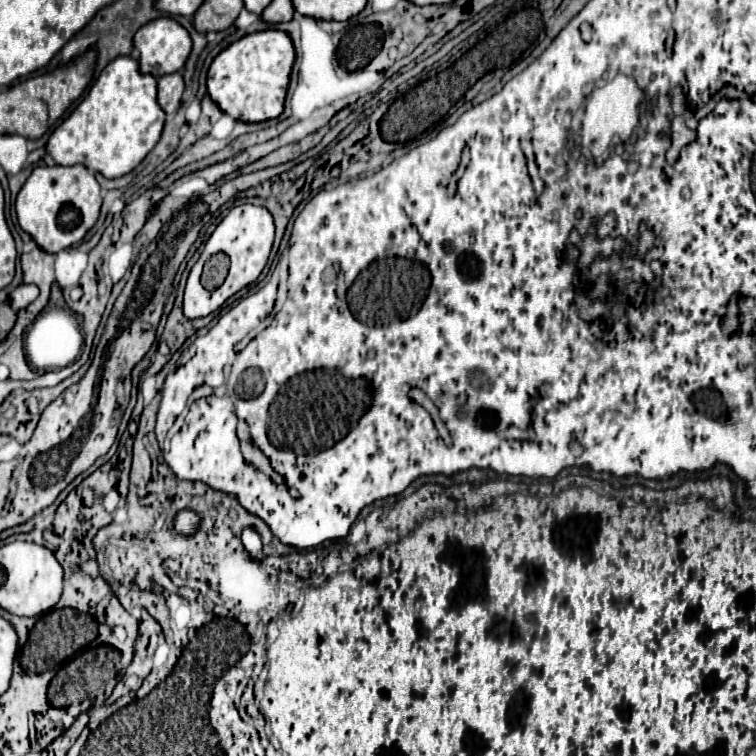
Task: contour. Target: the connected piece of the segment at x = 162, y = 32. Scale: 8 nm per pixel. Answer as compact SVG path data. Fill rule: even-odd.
M160 17L146 23L134 35L134 47L140 51L140 71L162 77L186 65L192 51L192 39L178 21Z

